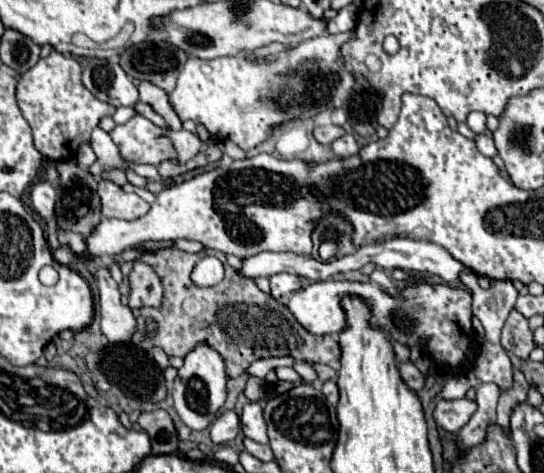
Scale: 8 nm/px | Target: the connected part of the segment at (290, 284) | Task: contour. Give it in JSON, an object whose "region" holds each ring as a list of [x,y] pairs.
{"region":[[[273,274],[271,276],[271,296],[281,300],[281,296],[289,296],[301,288],[301,278],[297,274]]]}

